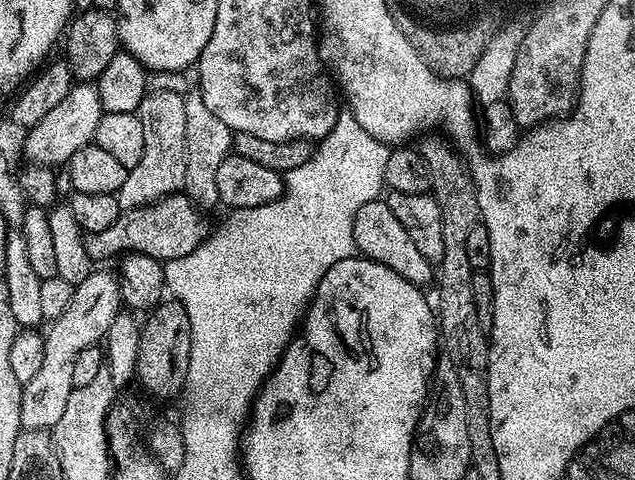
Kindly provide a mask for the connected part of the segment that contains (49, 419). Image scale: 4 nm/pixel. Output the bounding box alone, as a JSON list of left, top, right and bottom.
[20,267,121,431]

